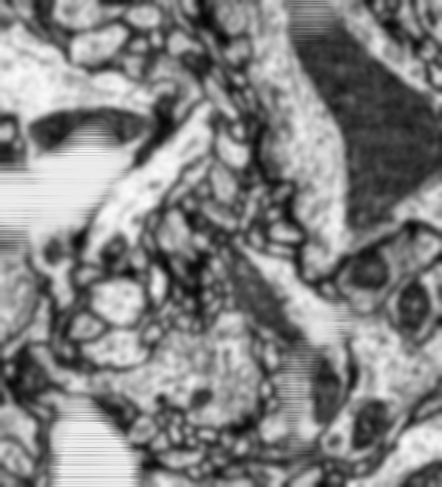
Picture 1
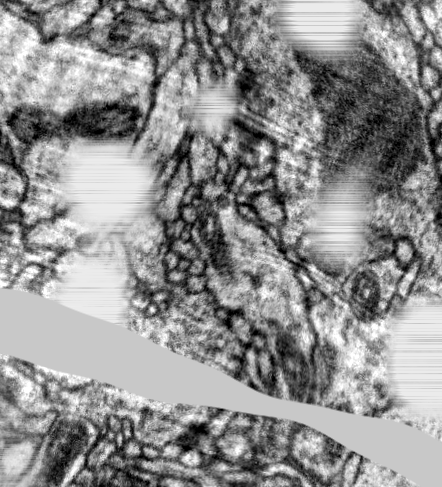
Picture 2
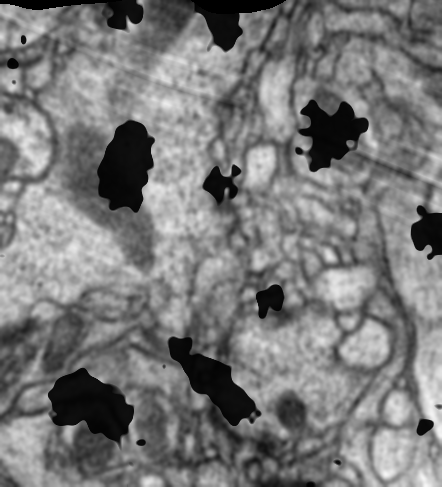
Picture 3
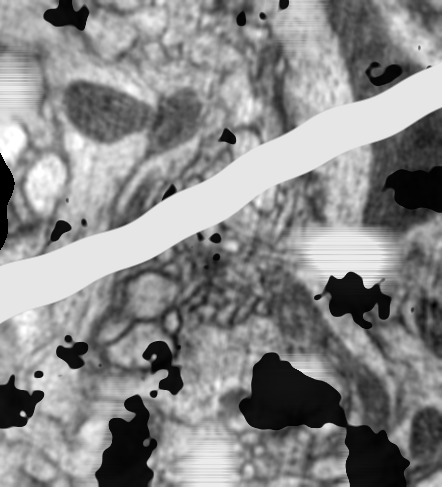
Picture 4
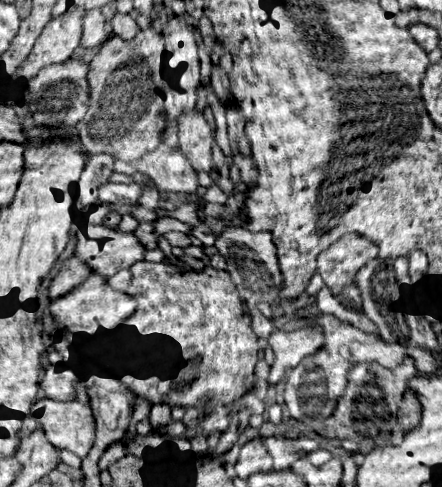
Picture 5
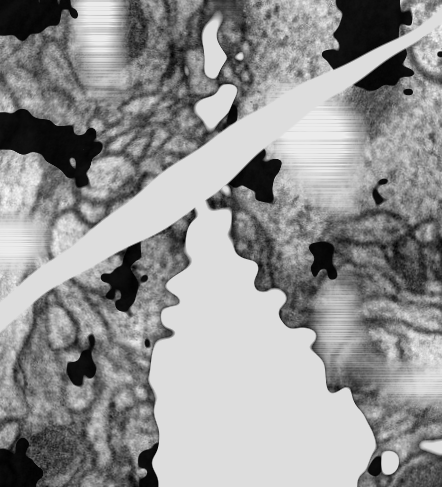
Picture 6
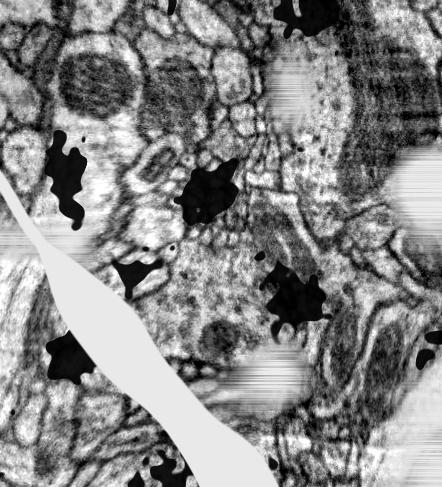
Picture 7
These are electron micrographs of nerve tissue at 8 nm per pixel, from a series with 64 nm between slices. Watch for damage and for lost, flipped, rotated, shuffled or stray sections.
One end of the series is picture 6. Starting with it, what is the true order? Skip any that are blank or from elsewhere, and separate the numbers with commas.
6, 3, 5, 7, 4, 1, 2

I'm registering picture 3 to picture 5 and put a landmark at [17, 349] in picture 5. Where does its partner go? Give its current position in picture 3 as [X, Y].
[436, 374]

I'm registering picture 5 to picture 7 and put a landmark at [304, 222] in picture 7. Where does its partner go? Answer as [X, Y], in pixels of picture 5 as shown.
[279, 255]

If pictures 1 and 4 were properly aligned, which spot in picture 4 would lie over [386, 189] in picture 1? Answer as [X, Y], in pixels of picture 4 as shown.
[396, 213]

